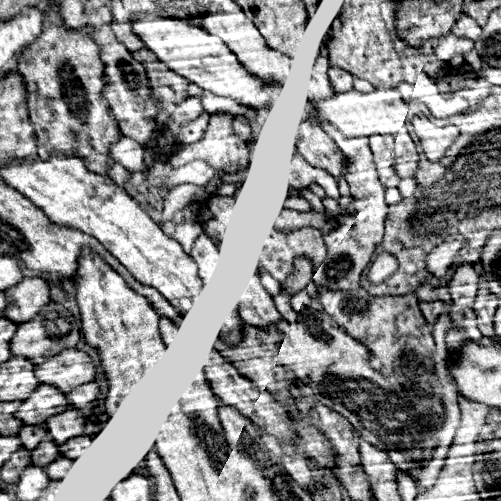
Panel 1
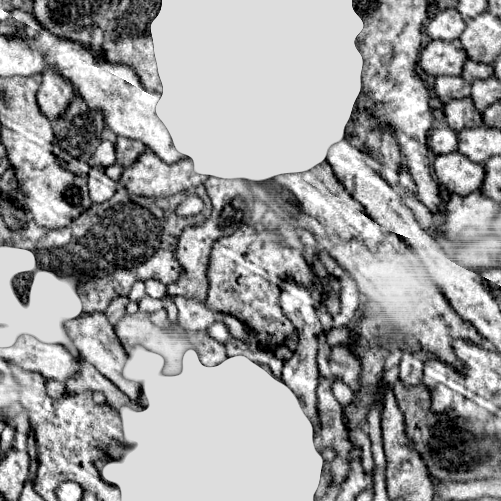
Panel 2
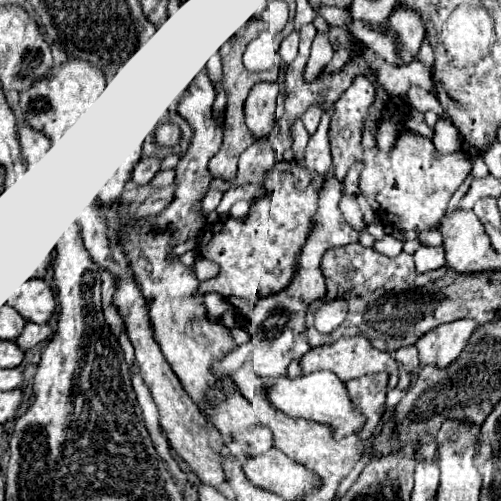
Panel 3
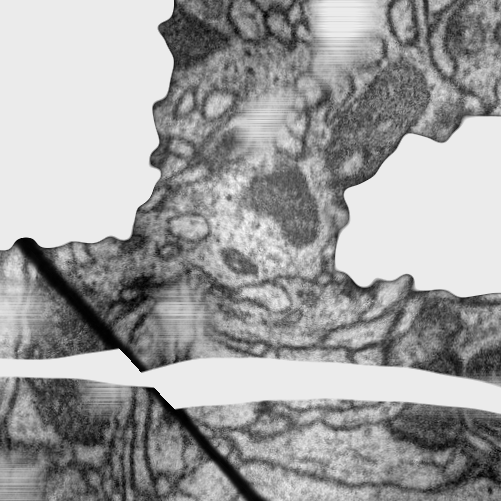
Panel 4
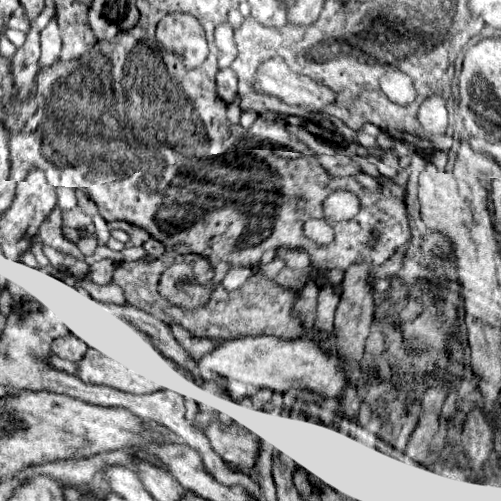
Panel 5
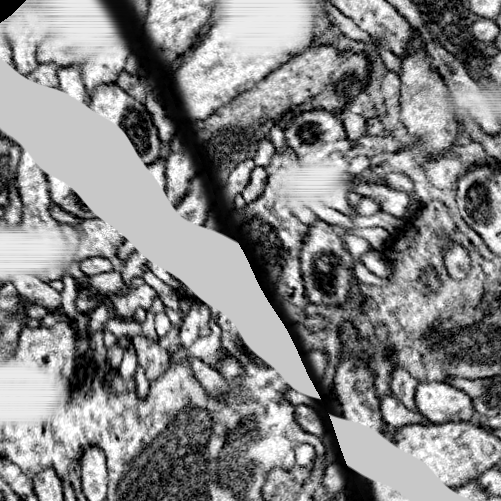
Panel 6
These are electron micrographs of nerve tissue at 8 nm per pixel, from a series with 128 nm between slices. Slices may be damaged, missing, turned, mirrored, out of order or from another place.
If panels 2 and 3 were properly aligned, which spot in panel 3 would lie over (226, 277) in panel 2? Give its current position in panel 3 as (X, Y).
(311, 247)

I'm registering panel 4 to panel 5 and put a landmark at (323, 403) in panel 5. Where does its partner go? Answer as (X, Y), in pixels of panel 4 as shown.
(153, 417)

